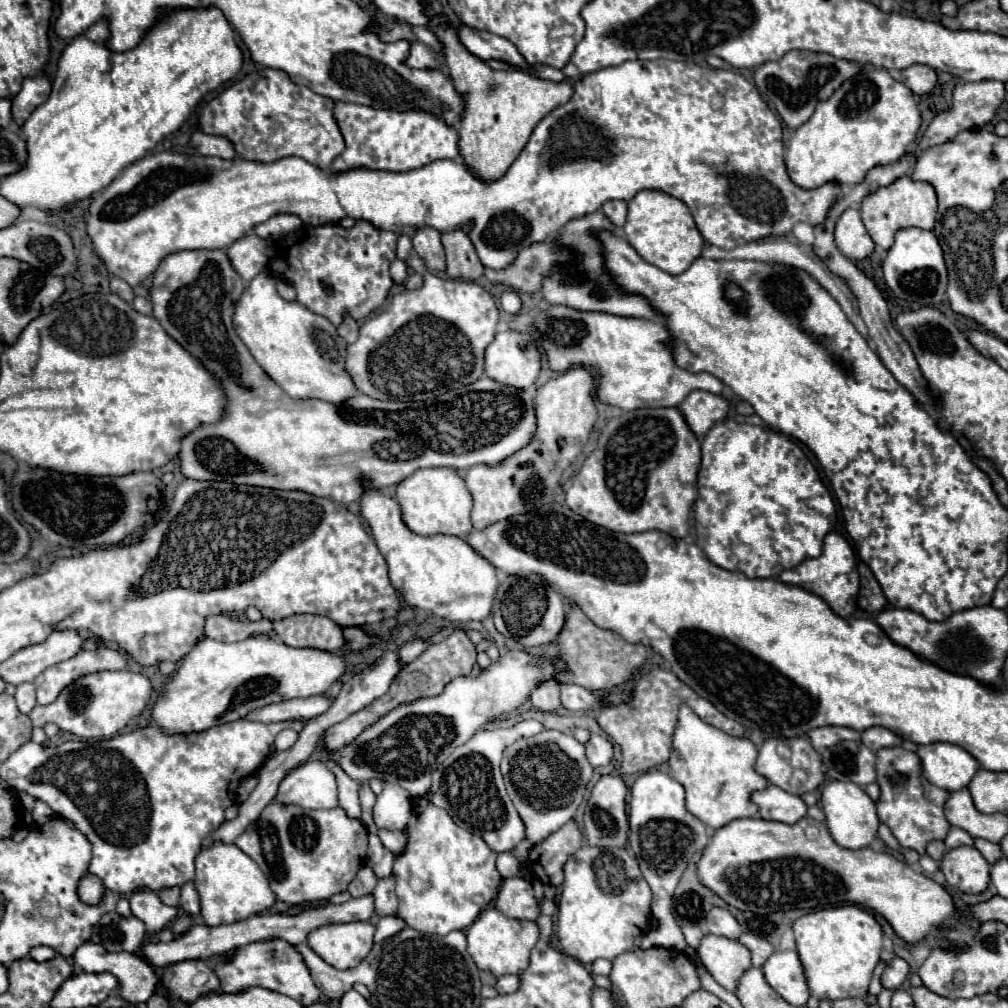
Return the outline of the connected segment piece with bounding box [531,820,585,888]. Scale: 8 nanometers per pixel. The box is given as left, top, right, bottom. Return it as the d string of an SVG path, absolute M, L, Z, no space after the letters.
M569 820L559 830L555 830L547 840L535 844L535 850L539 852L537 862L543 870L531 870L537 880L549 886L561 886L563 884L563 864L567 858L577 852L585 844L583 832L577 826L575 820Z

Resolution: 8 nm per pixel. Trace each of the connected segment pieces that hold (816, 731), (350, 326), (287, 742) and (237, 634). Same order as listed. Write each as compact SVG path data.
M823 726L823 728L813 728L809 732L809 740L817 750L821 746L837 744L839 740L859 740L859 738L861 738L861 732L853 728L843 728L843 726Z
M345 316L345 320L343 320L343 324L339 324L339 328L337 328L337 332L339 332L339 336L343 336L345 338L345 342L355 342L357 340L357 334L359 334L359 322L357 320L353 320L351 316Z
M281 730L275 738L275 750L289 750L297 742L297 736L295 730Z
M209 616L205 620L205 636L219 640L219 642L239 642L255 634L269 634L273 630L273 624L269 620L259 622L239 622L229 616Z

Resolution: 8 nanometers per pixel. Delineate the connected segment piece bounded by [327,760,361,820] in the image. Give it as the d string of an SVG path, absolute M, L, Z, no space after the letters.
M329 760L327 766L335 772L337 776L337 784L339 784L339 806L347 812L349 818L361 818L361 808L359 808L359 784L355 780L351 780L341 768L337 762Z

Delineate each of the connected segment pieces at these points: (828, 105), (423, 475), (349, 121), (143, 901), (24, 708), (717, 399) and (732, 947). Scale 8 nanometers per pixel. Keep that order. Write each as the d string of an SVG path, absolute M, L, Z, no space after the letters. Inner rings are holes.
M867 66L857 78L843 82L827 100L821 100L813 116L797 128L787 148L787 172L789 178L801 188L817 188L825 182L841 182L843 186L859 184L865 174L877 164L897 162L913 144L921 126L921 112L915 102L915 94L901 82L893 80L887 70Z
M421 468L413 472L409 478L405 478L395 492L395 500L401 506L401 518L407 524L407 528L421 536L435 536L435 534L447 534L447 536L463 536L473 530L471 526L471 506L473 498L465 486L465 480L453 470L453 468Z
M335 102L333 108L335 122L343 134L345 150L333 160L333 170L343 172L347 168L371 168L371 170L391 170L407 172L421 168L433 160L459 158L459 134L443 118L423 112L395 112L395 110L377 110L363 104Z
M151 890L133 892L129 896L129 904L131 904L131 912L145 924L149 934L163 930L177 916L177 910L165 906L159 900L159 896Z
M31 682L19 684L17 692L15 692L15 700L17 700L19 710L23 714L29 714L35 708L35 704L37 704L37 700L35 700L35 686Z
M695 390L691 392L679 406L679 412L683 414L689 430L703 440L703 436L707 434L707 430L723 420L729 412L729 404L723 396L715 396L711 392L703 392L703 390Z
M705 934L701 938L697 956L709 974L729 992L735 990L737 980L751 966L751 952L747 952L739 940L715 934Z

